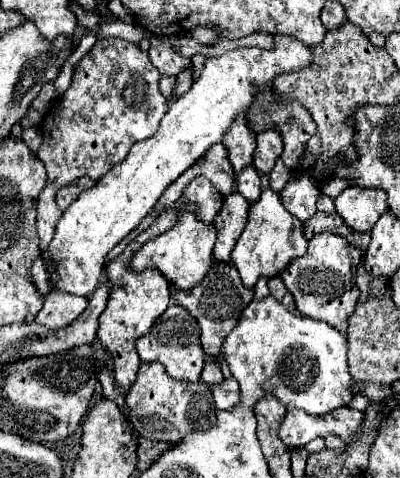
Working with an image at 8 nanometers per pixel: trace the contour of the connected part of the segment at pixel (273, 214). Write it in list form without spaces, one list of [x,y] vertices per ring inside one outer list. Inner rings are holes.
[[[264,188],[260,198],[250,206],[248,224],[238,238],[232,250],[232,264],[238,268],[238,274],[244,286],[252,288],[260,276],[276,276],[288,262],[302,256],[308,248],[308,240],[304,238],[304,224],[294,218],[282,204],[282,196],[272,192],[272,188]]]

